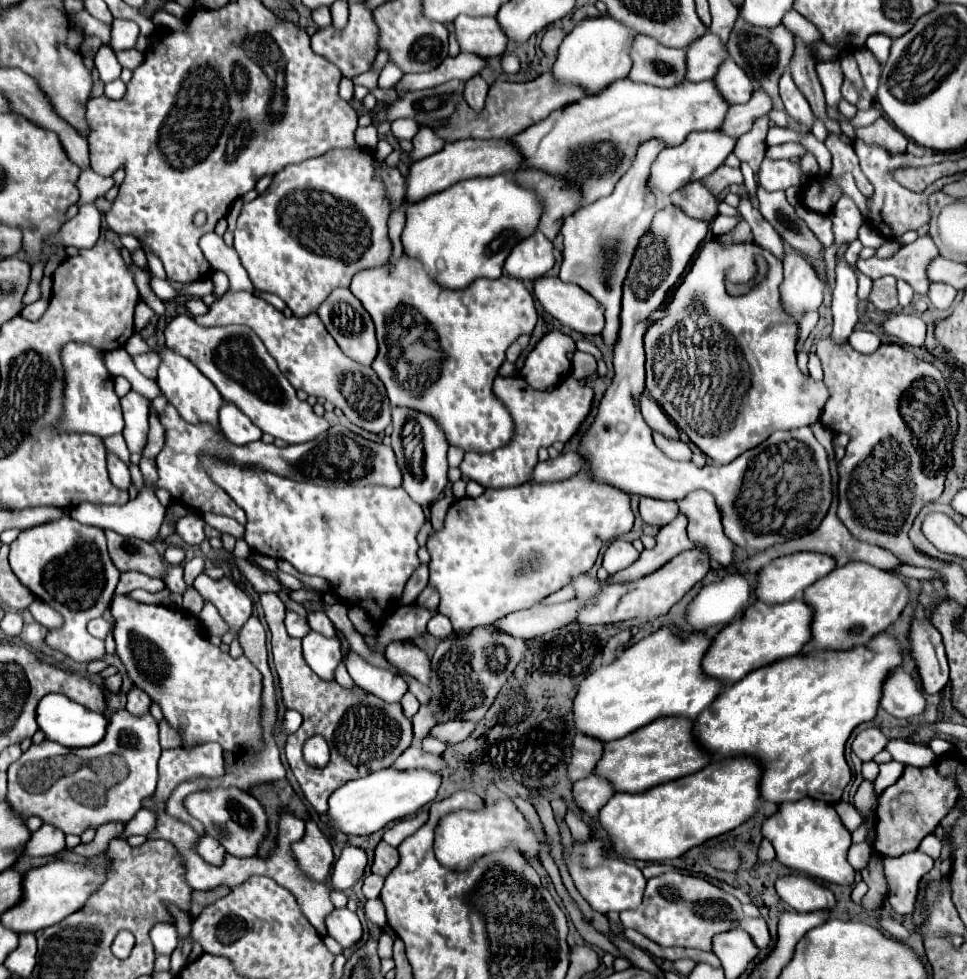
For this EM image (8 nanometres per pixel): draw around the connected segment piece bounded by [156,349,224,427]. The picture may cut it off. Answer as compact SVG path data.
M162 349L160 357L162 357L162 363L160 363L156 381L162 389L162 393L166 395L168 403L172 403L178 409L178 413L182 415L182 419L188 423L210 423L210 425L218 427L216 415L218 415L220 403L224 403L224 399L218 393L218 389L214 387L214 383L208 377L204 377L188 359L176 355L174 351Z

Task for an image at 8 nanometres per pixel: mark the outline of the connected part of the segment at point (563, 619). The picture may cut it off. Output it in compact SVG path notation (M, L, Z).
M566 601L550 607L536 605L536 607L506 615L504 619L496 621L496 625L492 625L490 629L500 629L508 635L516 635L522 639L534 639L562 625L568 625L576 617L578 607L580 607L578 601Z

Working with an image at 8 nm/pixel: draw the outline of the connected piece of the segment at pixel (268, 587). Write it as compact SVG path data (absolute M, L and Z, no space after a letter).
M236 559L242 575L254 585L254 589L258 593L280 593L284 587L280 585L280 581L272 575L272 573L264 573L262 569L250 565L250 561L246 559Z

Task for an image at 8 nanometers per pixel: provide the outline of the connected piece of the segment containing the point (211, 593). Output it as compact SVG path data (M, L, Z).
M198 575L194 581L196 591L212 605L218 607L224 621L230 625L230 633L222 637L224 643L230 645L232 637L240 631L240 627L252 615L252 601L250 597L228 577L210 579L208 575Z

